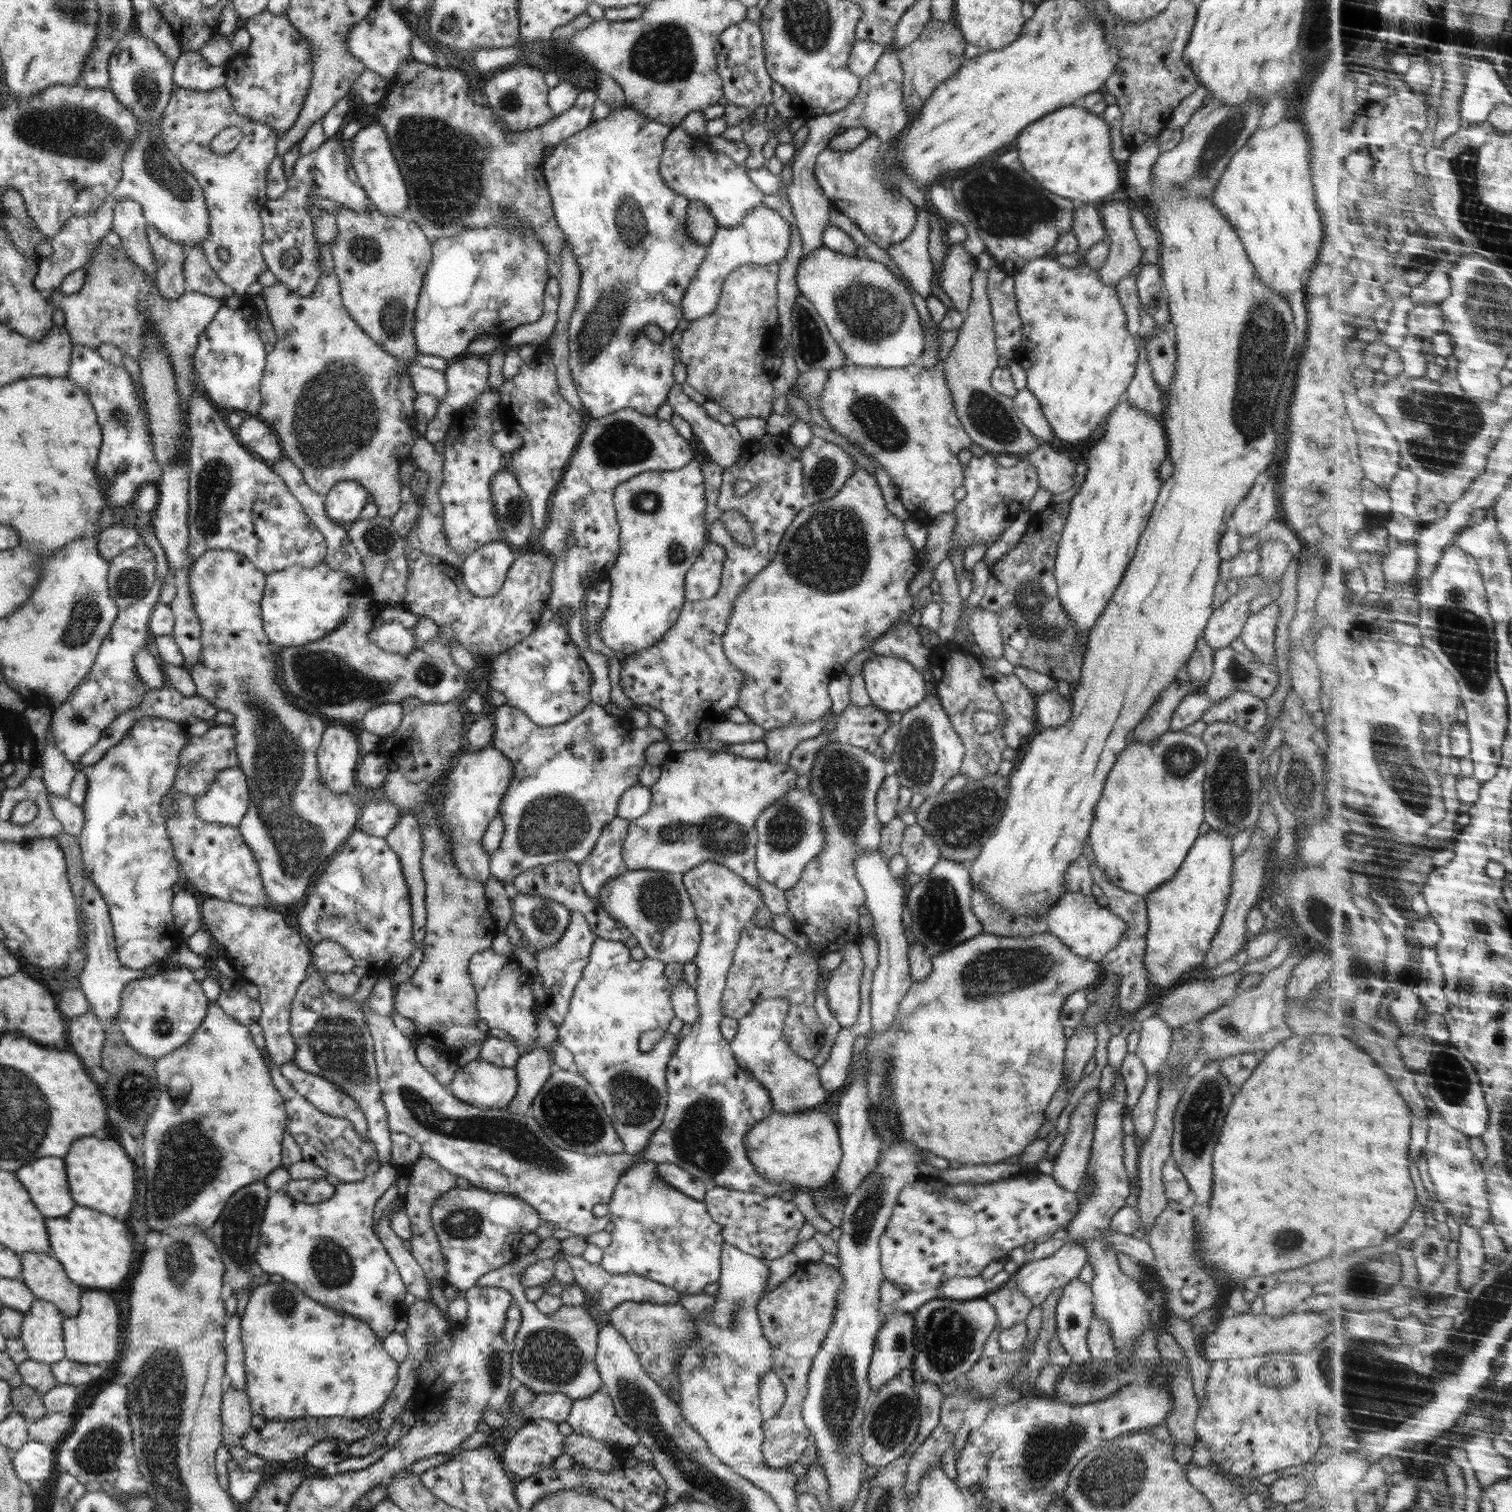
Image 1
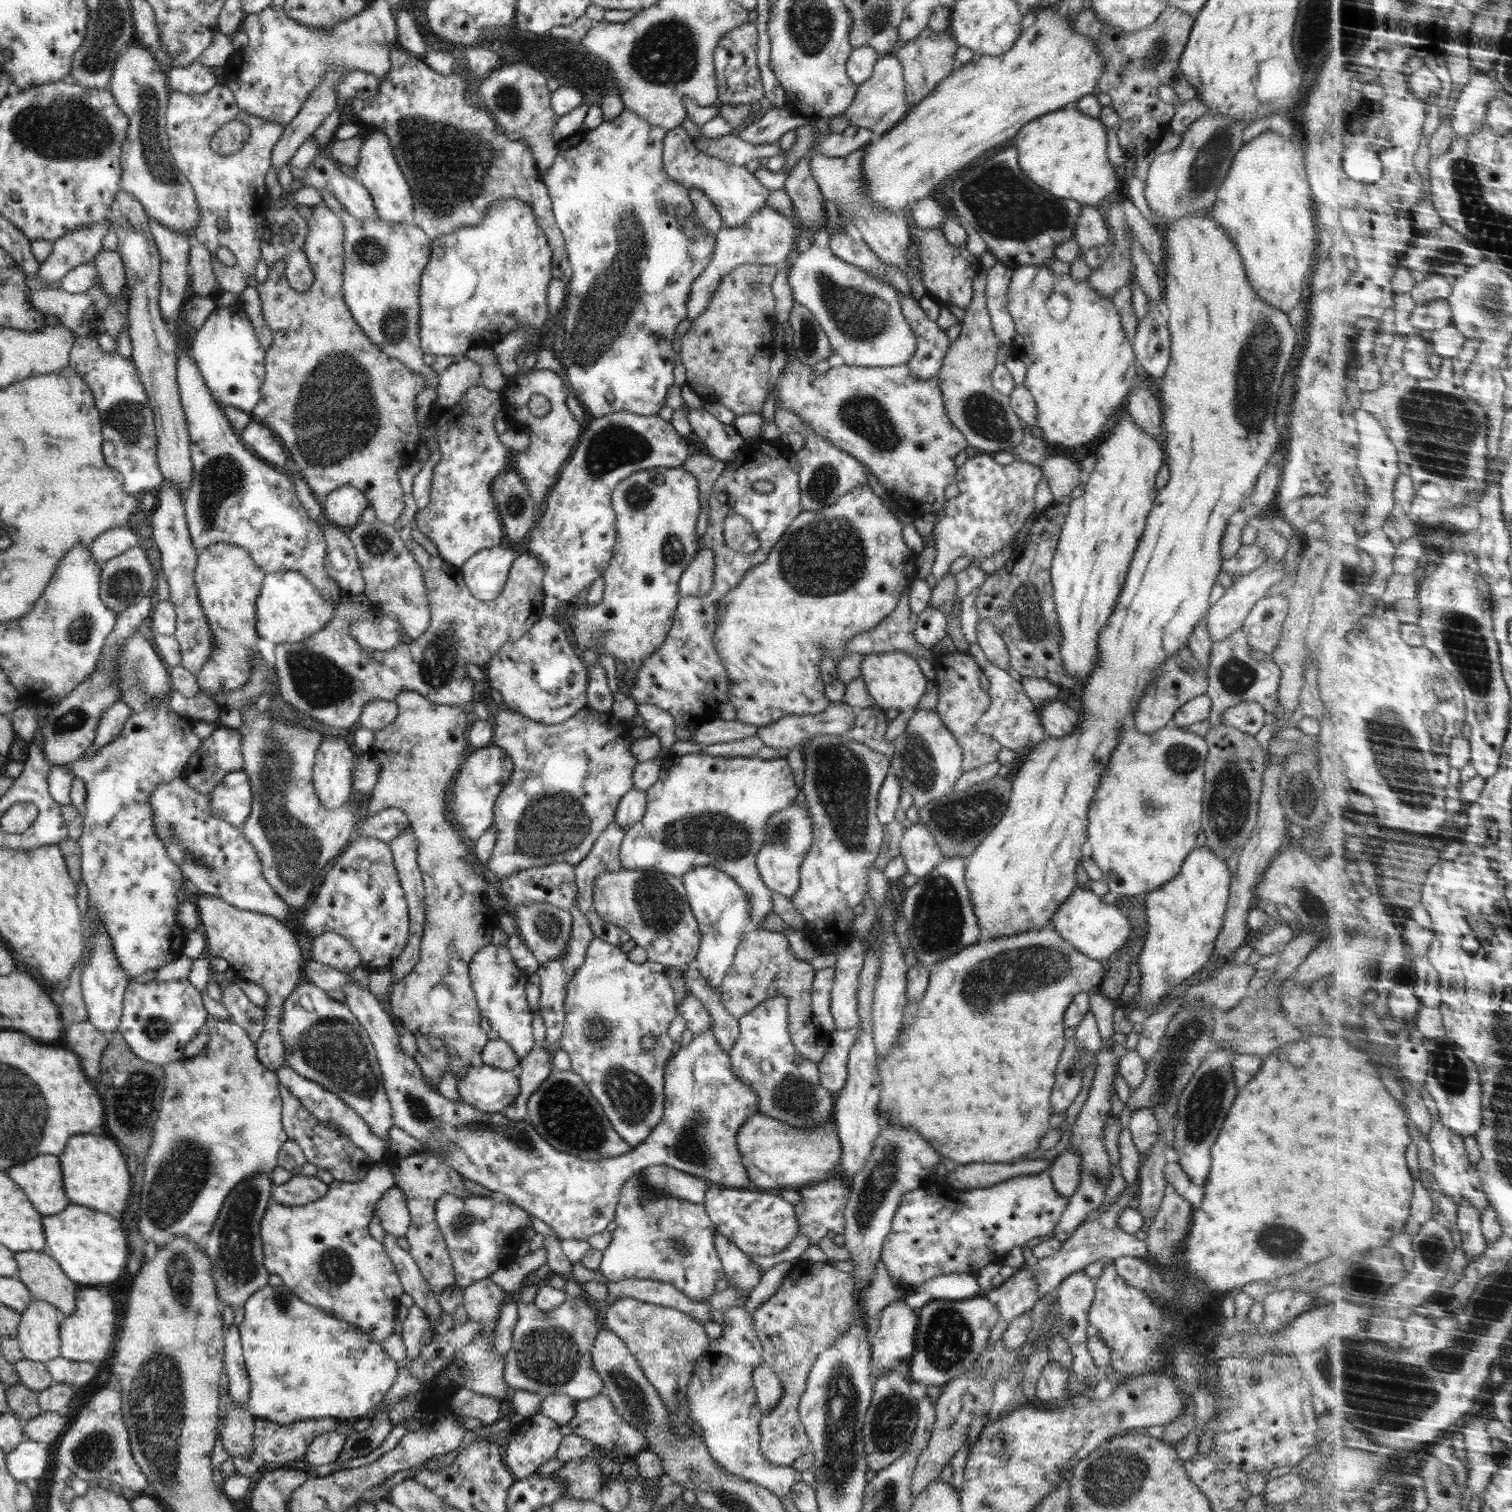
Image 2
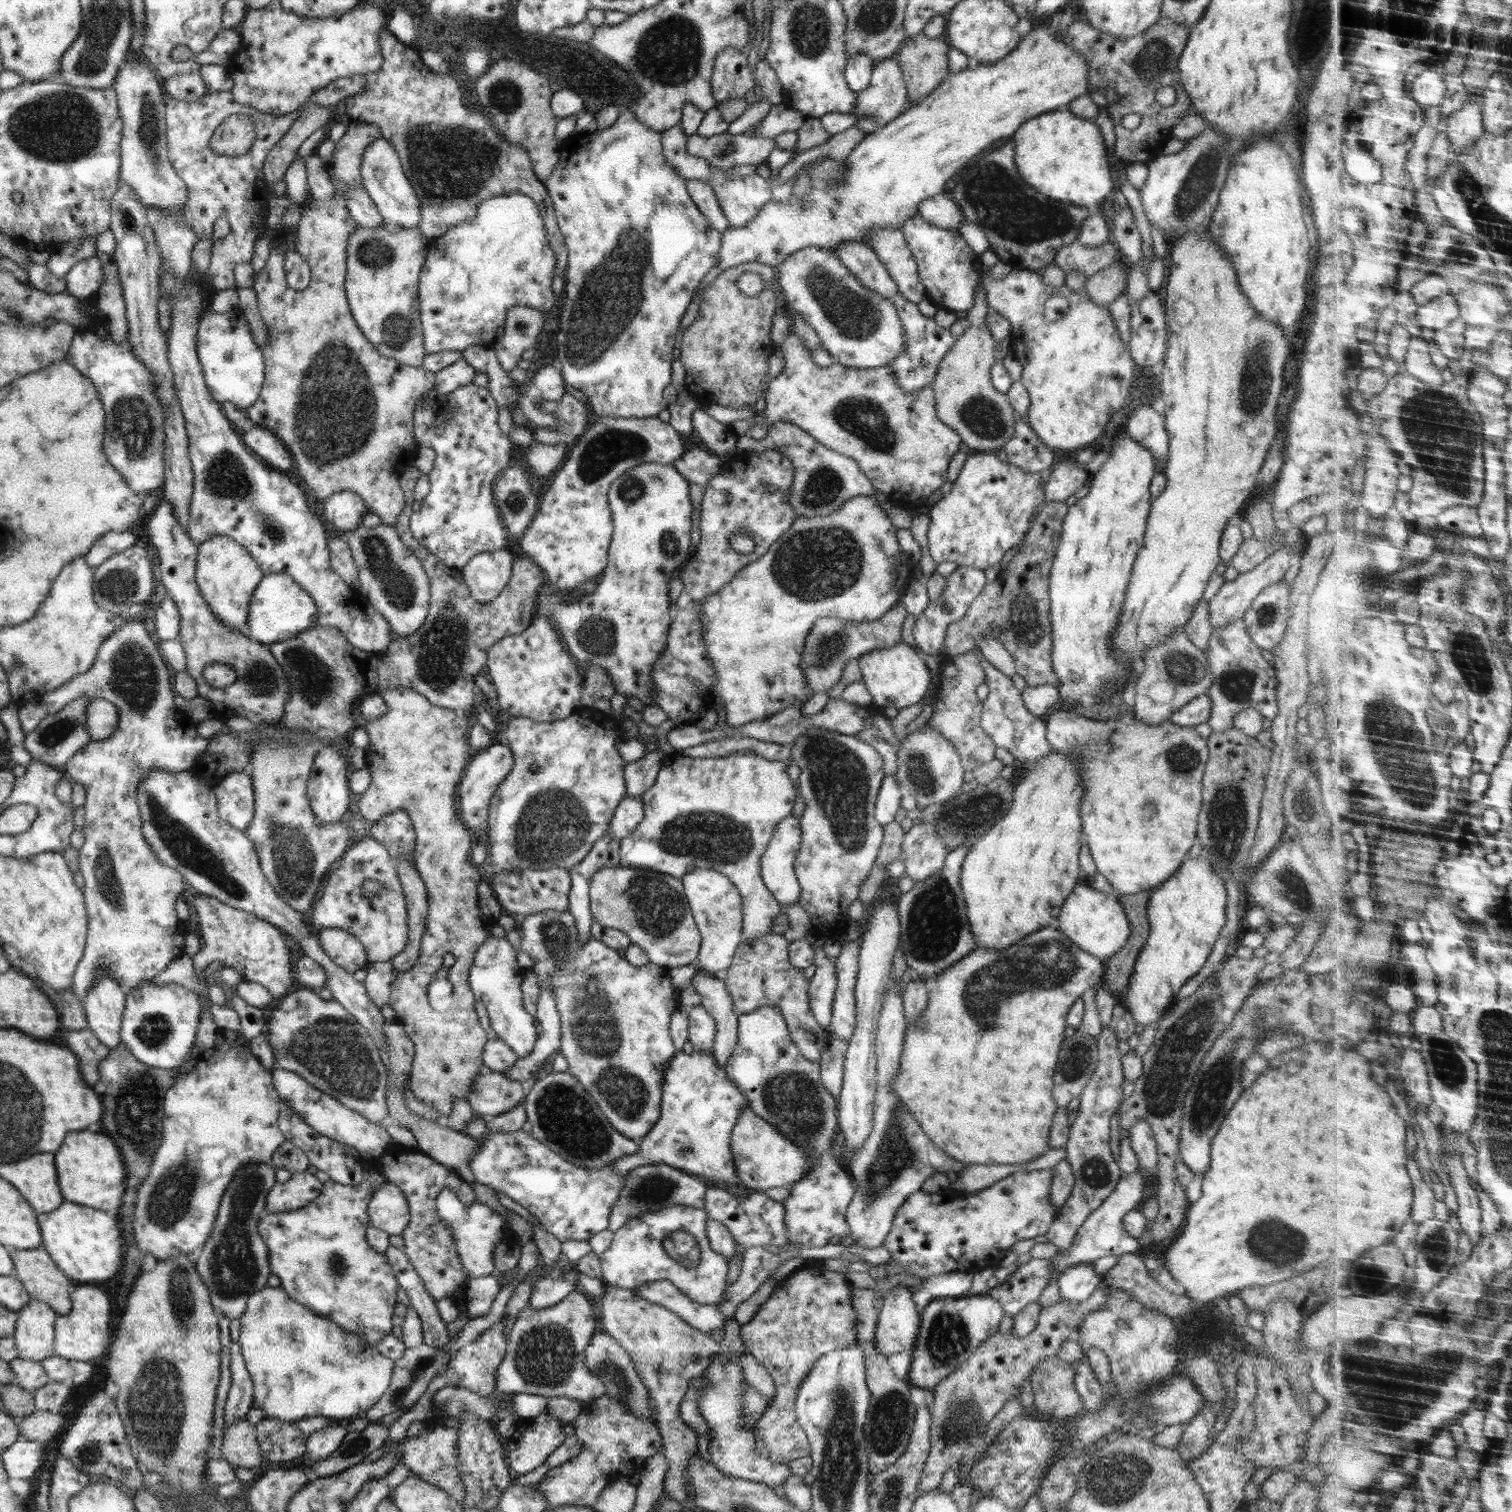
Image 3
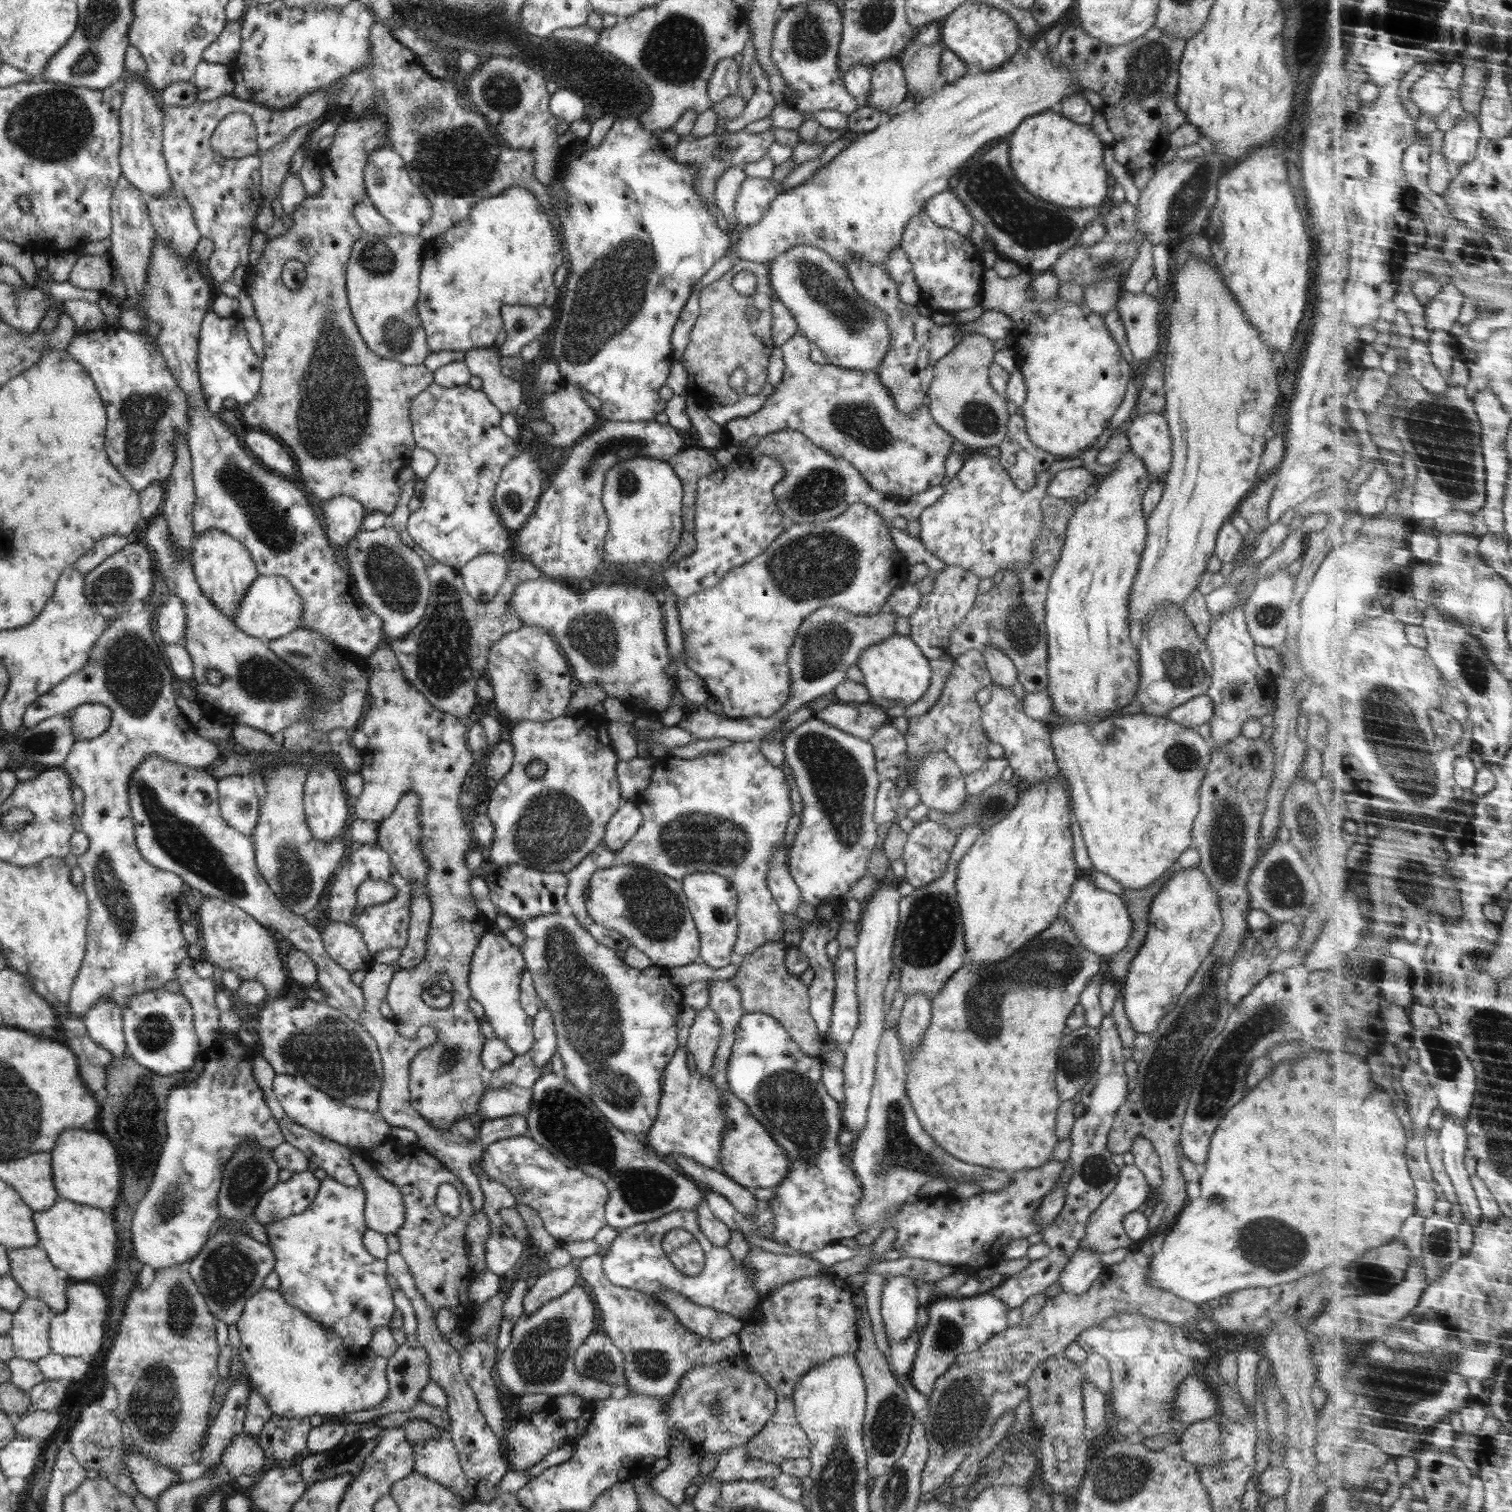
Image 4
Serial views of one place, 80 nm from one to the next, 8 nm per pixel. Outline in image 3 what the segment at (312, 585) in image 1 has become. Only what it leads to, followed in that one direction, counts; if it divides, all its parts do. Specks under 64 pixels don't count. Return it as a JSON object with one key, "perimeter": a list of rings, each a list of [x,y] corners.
{"perimeter":[[[264,574],[250,599],[248,635],[262,643],[277,643],[314,626],[317,626],[317,608],[312,597],[289,574]]]}

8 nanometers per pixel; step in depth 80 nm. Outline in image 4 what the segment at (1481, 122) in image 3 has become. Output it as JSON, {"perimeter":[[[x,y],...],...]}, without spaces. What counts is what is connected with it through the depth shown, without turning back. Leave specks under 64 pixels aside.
{"perimeter":[[[1460,116],[1456,126],[1446,132],[1442,151],[1454,171],[1477,157],[1482,132],[1480,116]]]}

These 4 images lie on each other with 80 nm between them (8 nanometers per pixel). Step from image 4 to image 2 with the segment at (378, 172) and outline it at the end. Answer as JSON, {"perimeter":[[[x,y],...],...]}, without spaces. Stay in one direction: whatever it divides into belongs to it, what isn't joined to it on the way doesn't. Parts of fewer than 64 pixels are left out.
{"perimeter":[[[370,129],[363,138],[355,166],[355,178],[368,190],[378,218],[390,223],[411,221],[413,202],[410,187],[396,162],[388,137],[381,130]]]}

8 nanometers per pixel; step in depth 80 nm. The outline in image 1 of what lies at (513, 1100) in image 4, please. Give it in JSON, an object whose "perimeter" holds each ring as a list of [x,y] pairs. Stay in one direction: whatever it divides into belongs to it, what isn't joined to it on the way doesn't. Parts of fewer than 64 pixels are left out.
{"perimeter":[[[480,1059],[459,1067],[450,1090],[470,1106],[482,1110],[504,1109],[516,1096],[518,1085],[515,1068],[494,1066]]]}

